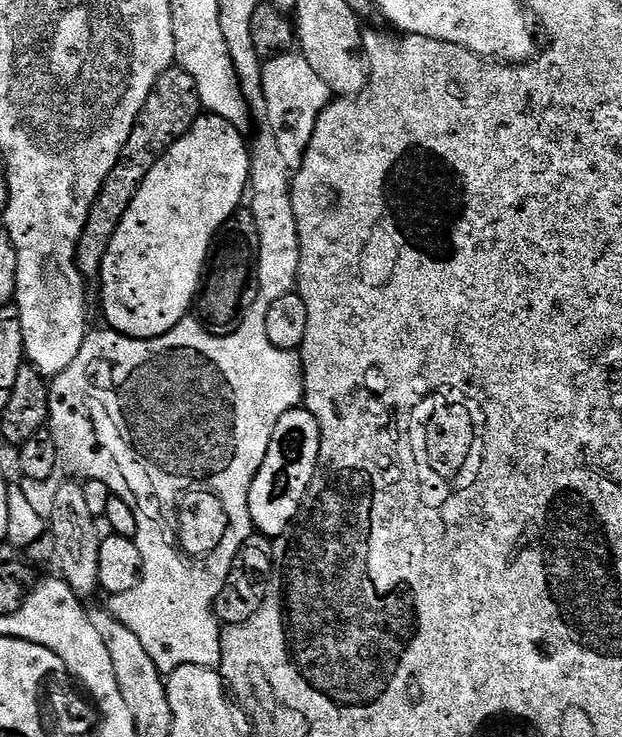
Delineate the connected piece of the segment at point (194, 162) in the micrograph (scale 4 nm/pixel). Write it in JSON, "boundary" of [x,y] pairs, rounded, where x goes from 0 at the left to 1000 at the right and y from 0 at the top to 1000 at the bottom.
{"boundary":[[[323,155],[297,185],[286,187],[241,236],[228,247],[215,274],[203,285],[190,312],[177,323],[158,389],[167,411],[167,434],[178,449],[217,461],[254,459],[310,422],[312,408],[322,393],[322,377],[328,373],[328,357],[341,332],[341,324],[379,284],[394,275],[400,259],[404,214],[402,195],[394,180],[384,179],[370,166],[349,157]]]}

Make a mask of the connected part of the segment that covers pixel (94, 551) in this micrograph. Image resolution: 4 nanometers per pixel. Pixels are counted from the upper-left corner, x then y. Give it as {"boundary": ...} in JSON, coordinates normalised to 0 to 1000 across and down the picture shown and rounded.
{"boundary":[[[133,655],[101,657],[92,661],[87,670],[85,696],[76,704],[80,723],[87,733],[88,758],[96,760],[96,776],[105,792],[119,801],[119,806],[130,811],[148,809],[161,798],[158,784],[158,752],[161,750],[161,731],[151,715],[154,700],[145,697],[141,682],[133,670]]]}

